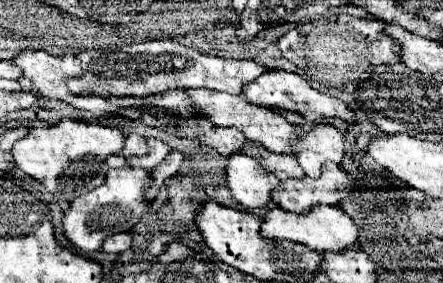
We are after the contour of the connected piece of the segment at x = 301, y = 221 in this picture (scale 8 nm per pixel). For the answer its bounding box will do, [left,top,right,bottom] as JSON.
[259,206,357,252]

